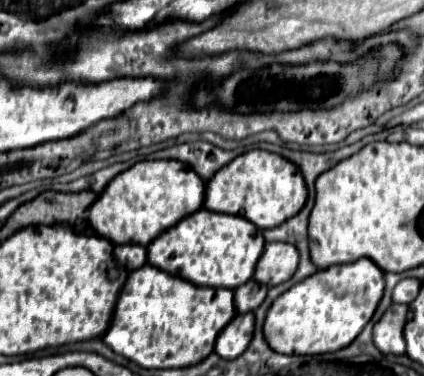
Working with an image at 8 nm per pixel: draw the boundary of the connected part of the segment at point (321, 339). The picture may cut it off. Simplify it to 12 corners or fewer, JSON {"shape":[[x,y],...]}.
{"shape":[[372,261],[306,277],[268,309],[286,355],[348,347],[384,295]]}

